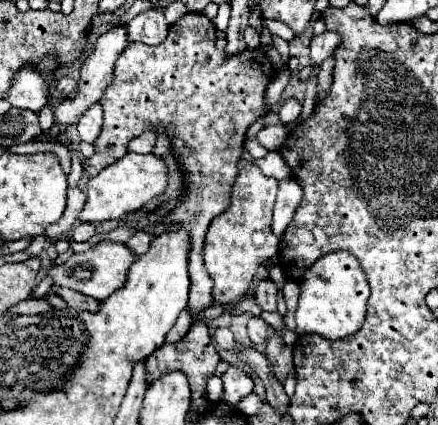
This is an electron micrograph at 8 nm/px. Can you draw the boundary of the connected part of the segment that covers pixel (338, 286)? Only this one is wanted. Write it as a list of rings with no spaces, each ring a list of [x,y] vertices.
[[[329,252],[321,256],[305,274],[301,280],[301,294],[299,294],[299,306],[295,312],[297,318],[297,334],[319,334],[323,338],[345,338],[355,332],[355,320],[357,330],[363,324],[365,318],[365,304],[369,298],[369,284],[365,282],[363,270],[359,262],[349,252]]]

